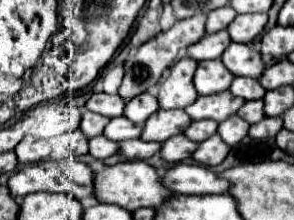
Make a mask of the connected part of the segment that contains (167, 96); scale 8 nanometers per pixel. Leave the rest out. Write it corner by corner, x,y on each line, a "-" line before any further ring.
183,57
169,69
169,75
161,81
161,91
157,97
161,109
185,109
199,97
193,87
195,69
197,61
191,57

